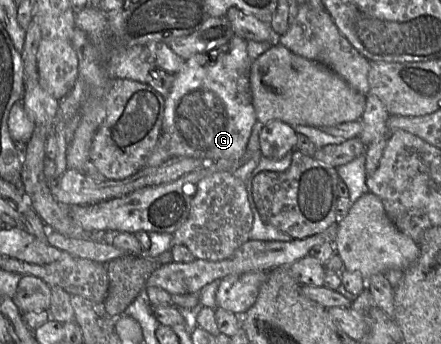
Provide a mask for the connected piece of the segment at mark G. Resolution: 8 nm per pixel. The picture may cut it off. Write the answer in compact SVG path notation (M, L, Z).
M234 35L229 41L213 45L185 60L183 67L174 74L171 90L165 97L162 125L171 157L199 158L206 162L243 162L247 158L248 140L257 122L250 87L252 60L247 52L247 42L243 37Z

